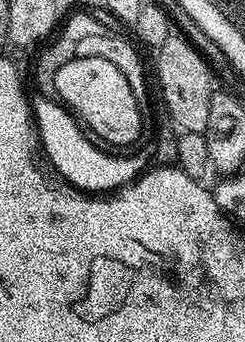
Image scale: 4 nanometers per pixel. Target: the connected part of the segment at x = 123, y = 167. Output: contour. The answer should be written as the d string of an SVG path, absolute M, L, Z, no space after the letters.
M37 94L37 97L35 95L32 97L33 117L41 147L43 146L50 162L54 165L52 166L54 171L62 175L67 182L89 194L107 194L134 181L152 163L155 143L139 146L129 156L121 156L119 154L122 153L113 153L103 149L84 132L75 116L62 103L49 98L52 97L45 94Z

